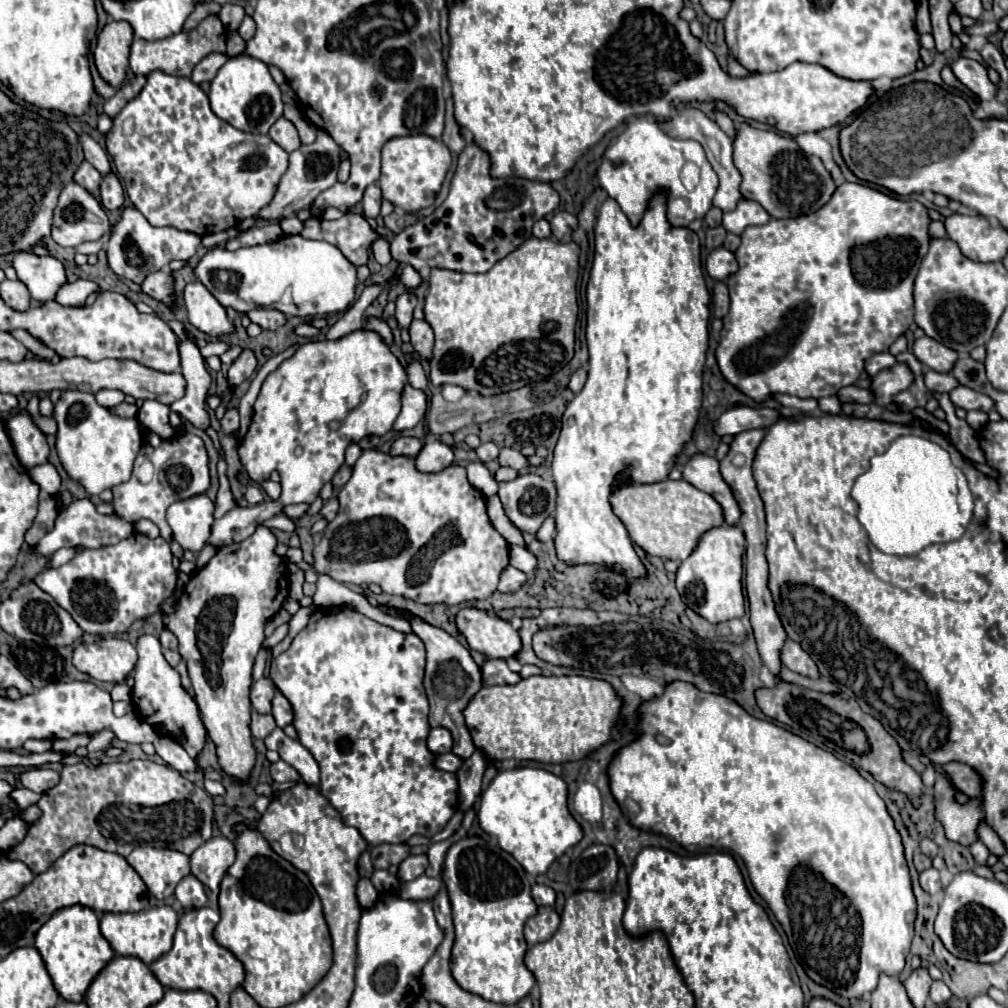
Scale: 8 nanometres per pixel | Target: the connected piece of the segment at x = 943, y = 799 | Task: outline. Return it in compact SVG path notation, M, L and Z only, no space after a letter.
M940 770L934 772L934 806L936 806L936 820L940 820L946 838L952 842L958 842L962 846L970 846L978 840L978 826L984 820L984 808L982 798L974 796L968 802L960 804L956 802L956 786L952 784L950 776Z

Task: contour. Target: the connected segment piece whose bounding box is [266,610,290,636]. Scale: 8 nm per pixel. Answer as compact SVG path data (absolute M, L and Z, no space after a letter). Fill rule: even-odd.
M286 610L276 612L276 614L268 620L268 626L266 626L266 636L270 636L270 634L274 632L274 628L276 628L276 626L280 626L280 624L284 624L284 622L288 622L288 620L290 620L290 616L288 616L288 612L286 612Z

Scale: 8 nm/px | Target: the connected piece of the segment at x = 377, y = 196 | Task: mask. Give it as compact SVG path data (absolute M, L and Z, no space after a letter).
M376 184L368 186L362 196L362 206L364 206L364 216L366 218L376 218L380 214L380 204L382 204L382 194Z

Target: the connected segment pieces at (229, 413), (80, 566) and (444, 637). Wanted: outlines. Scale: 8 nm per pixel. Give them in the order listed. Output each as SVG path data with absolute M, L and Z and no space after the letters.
M228 408L228 410L226 410L226 414L224 414L224 418L220 420L220 424L222 424L222 432L224 432L224 434L228 434L228 436L234 436L234 434L238 432L238 426L240 426L238 410L234 410L234 408Z
M132 534L124 542L118 542L116 546L106 546L100 550L82 550L78 552L68 564L60 568L52 568L46 572L40 572L32 578L32 582L50 594L58 606L62 606L66 612L72 614L72 618L78 622L78 626L88 634L116 634L126 632L132 622L138 618L150 616L154 612L160 612L162 602L174 594L176 590L176 568L172 566L172 552L170 544L164 538L146 538L144 534Z
M416 618L416 622L410 622L414 634L424 642L426 646L426 674L424 674L424 690L430 702L430 722L436 722L438 726L444 726L454 736L454 754L460 754L460 758L468 758L472 750L476 750L470 730L464 722L464 708L472 700L472 696L484 686L482 672L478 664L472 660L470 652L448 632L442 628L436 628L432 624L422 622L422 618Z

